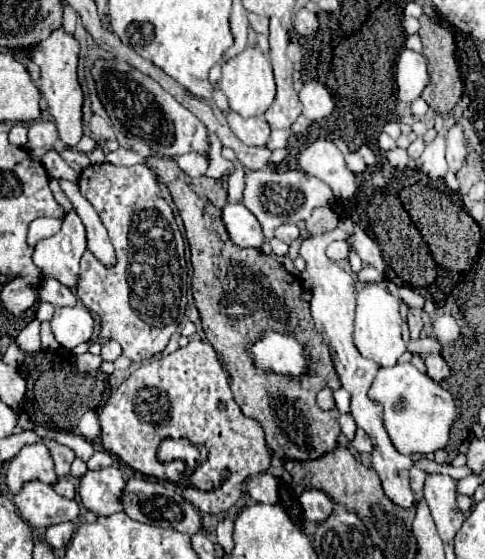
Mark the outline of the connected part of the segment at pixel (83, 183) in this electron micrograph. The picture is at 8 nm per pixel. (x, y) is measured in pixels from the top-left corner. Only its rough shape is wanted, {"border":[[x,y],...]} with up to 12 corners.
{"border":[[91,164],[81,194],[117,254],[77,298],[131,374],[177,330],[183,236],[145,164]]}

